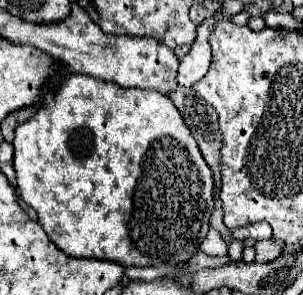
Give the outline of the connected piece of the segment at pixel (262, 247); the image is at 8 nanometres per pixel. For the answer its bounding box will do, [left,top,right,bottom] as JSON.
[255,240,281,262]

